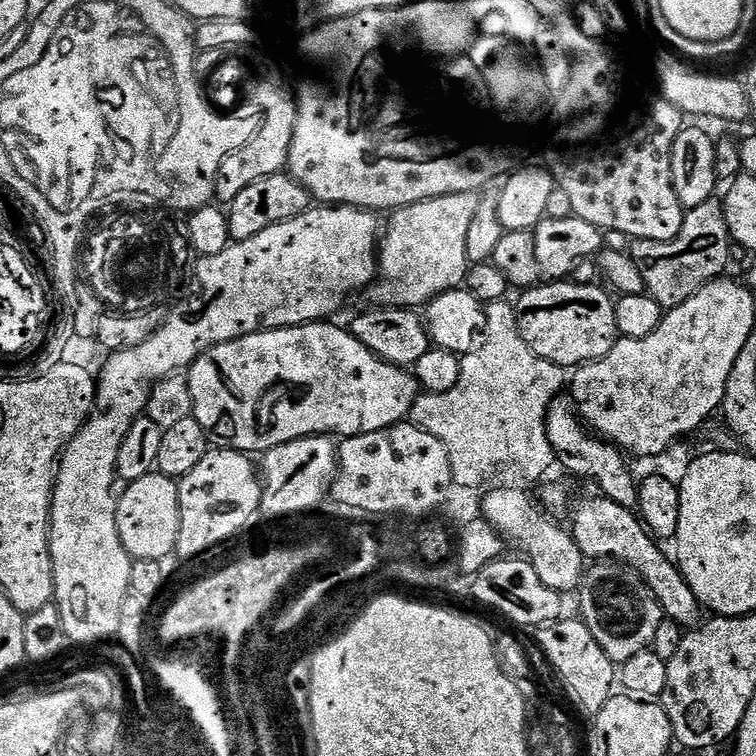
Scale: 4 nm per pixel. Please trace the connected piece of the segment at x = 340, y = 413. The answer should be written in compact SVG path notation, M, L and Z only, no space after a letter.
M336 322L255 332L214 346L192 363L186 372L190 398L193 399L192 415L215 447L263 454L307 436L347 438L370 434L409 419L409 412L418 397L415 375L379 360L352 336L347 327L339 328L332 323Z

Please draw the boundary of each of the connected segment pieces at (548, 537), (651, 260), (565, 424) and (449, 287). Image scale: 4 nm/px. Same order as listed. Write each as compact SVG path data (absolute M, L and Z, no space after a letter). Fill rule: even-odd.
M512 488L494 489L487 493L482 516L509 545L521 548L527 561L534 566L538 577L552 591L561 594L575 593L583 585L586 571L586 558L574 542L571 531L558 524L531 496L532 492ZM552 519L552 520L551 520Z
M713 198L685 215L684 229L673 240L661 244L653 240L637 240L631 246L630 255L642 274L647 295L653 296L661 308L667 310L682 306L682 302L702 290L702 286L725 275L724 267L734 249L734 241L728 231L724 205Z
M557 398L552 401L545 416L546 435L553 446L556 463L564 467L572 476L580 480L593 480L597 484L599 495L608 500L618 502L618 506L635 509L636 499L640 493L637 477L632 477L630 469L624 465L625 453L615 444L601 440L599 436L590 434L575 404L568 398Z
M446 196L443 200L430 200L427 204L415 204L399 209L382 232L378 244L378 275L371 285L373 305L384 310L420 310L438 296L455 292L468 279L468 255L466 254L466 230L474 211L473 201L461 196Z

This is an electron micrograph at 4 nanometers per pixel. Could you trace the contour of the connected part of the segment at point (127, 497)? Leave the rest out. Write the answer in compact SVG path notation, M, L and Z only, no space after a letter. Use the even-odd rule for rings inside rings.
M154 470L148 476L131 481L125 488L128 489L124 493L121 491L116 501L116 521L118 522L118 534L122 538L122 546L129 556L136 560L162 560L171 557L176 551L180 529L179 483Z

